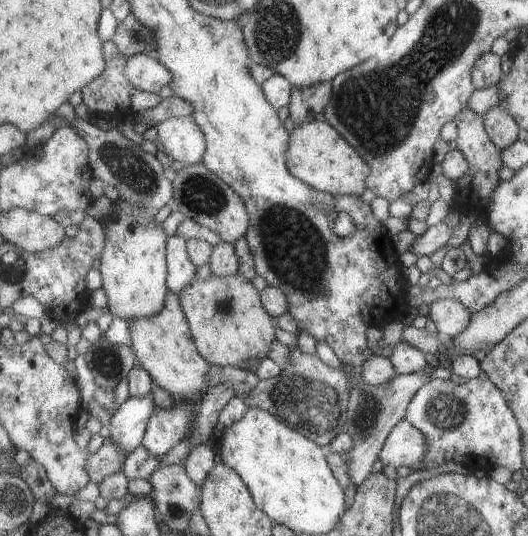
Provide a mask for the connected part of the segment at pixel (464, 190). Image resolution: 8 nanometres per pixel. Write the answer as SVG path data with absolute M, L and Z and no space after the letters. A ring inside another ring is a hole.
M467 107L465 110L460 111L454 121L457 125L456 142L458 150L463 153L468 166L465 175L461 179L457 179L457 199L450 205L450 209L459 216L476 212L476 217L486 219L484 215L489 211L493 191L499 185L499 168L503 167L503 159L501 159L503 151L489 137L484 124L484 116L479 112Z

